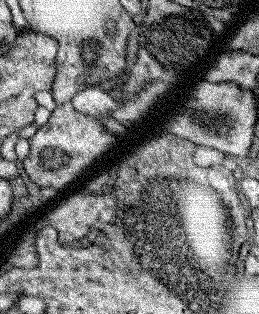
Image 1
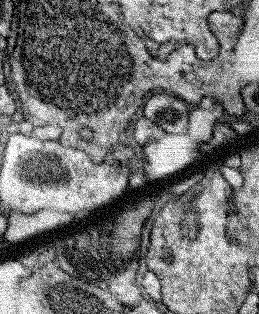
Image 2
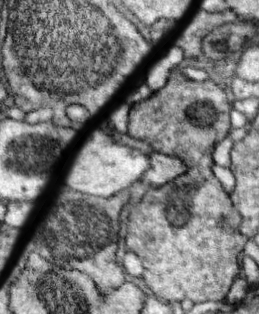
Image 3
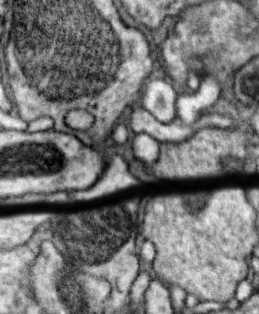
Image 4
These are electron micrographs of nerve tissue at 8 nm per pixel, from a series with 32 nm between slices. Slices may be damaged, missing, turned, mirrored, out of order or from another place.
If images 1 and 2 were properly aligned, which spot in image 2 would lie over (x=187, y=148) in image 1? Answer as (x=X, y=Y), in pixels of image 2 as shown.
(x=66, y=140)

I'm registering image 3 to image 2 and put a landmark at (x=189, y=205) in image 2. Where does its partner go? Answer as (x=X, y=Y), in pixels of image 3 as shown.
(x=175, y=197)

